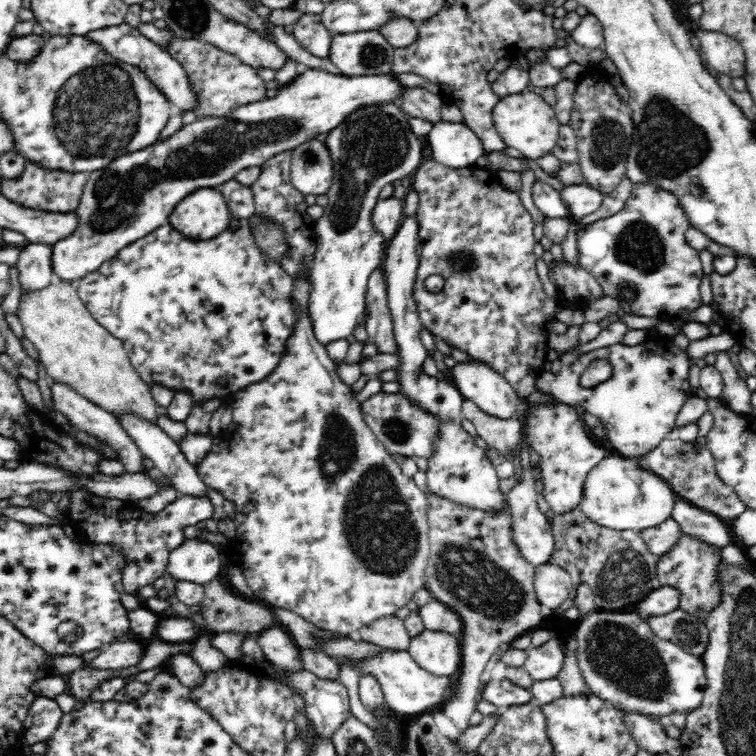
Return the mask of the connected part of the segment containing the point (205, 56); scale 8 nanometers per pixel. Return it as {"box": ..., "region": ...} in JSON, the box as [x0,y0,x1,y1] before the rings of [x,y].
{"box":[164,35,266,120],"region":[[[174,35],[165,45],[164,52],[178,61],[186,71],[189,89],[194,93],[195,105],[191,110],[196,120],[222,118],[246,104],[264,100],[266,82],[258,75],[257,68],[241,62],[236,56],[200,39],[187,39]]]}

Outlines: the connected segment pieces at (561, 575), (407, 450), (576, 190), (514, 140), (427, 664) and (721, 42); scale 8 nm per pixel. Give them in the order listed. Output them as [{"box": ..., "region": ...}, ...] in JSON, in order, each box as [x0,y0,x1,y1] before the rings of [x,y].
[{"box":[534,563,576,610],"region":[[[551,563],[535,567],[534,590],[547,610],[558,609],[575,589],[576,585],[566,569]]]},{"box":[362,390,443,458],"region":[[[383,390],[369,400],[362,403],[363,418],[366,420],[368,427],[374,432],[374,435],[380,440],[380,443],[393,455],[399,455],[406,458],[430,458],[435,457],[435,443],[443,438],[443,420],[440,416],[429,412],[425,406],[417,404],[412,397],[404,393],[390,394]]]},{"box":[561,184,608,222],"region":[[[588,184],[566,186],[561,192],[562,201],[568,207],[568,218],[578,222],[584,216],[597,212],[608,193],[604,193]]]},{"box":[492,92,561,161],"region":[[[520,92],[520,94],[504,96],[492,112],[494,126],[506,146],[516,148],[525,158],[534,161],[553,154],[558,144],[561,122],[554,108],[550,107],[538,93]]]},{"box":[409,630,461,676],"region":[[[425,630],[411,638],[409,654],[416,664],[434,676],[456,675],[461,665],[460,637]]]},{"box":[692,31,746,79],"region":[[[692,31],[696,45],[703,48],[706,65],[731,79],[745,79],[746,54],[742,45],[731,36],[720,32]]]}]

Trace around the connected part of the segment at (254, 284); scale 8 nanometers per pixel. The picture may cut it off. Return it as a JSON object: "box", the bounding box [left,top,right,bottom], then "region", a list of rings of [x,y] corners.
{"box":[75,223,295,404],"region":[[[170,223],[164,224],[164,226],[160,226],[160,228],[155,229],[154,232],[151,232],[140,239],[136,239],[132,244],[127,244],[124,248],[121,248],[114,258],[108,260],[108,262],[102,263],[102,266],[100,266],[98,270],[91,272],[89,275],[84,276],[84,278],[80,278],[75,285],[77,287],[77,293],[82,301],[82,304],[85,304],[85,307],[89,310],[89,313],[98,321],[98,324],[101,324],[112,336],[115,336],[118,340],[123,342],[124,347],[126,347],[126,351],[128,351],[128,357],[130,357],[130,361],[132,361],[132,365],[136,367],[136,371],[142,375],[142,378],[144,378],[144,381],[148,383],[148,386],[149,382],[160,381],[162,384],[170,387],[175,392],[184,392],[190,394],[196,404],[204,402],[204,400],[212,400],[214,397],[231,396],[233,393],[240,391],[241,388],[247,387],[249,384],[258,384],[258,382],[264,380],[264,378],[266,378],[266,376],[268,376],[278,364],[278,361],[283,353],[283,348],[285,347],[286,339],[292,332],[295,321],[293,306],[291,303],[293,277],[290,276],[280,264],[274,262],[273,260],[267,260],[267,258],[265,258],[261,252],[258,252],[258,247],[253,243],[253,240],[251,240],[249,225],[247,227],[242,227],[237,231],[230,231],[230,229],[226,229],[224,232],[222,232],[222,234],[220,234],[220,236],[210,238],[210,240],[198,241],[188,240],[183,234],[180,234],[177,230],[174,230]]]}

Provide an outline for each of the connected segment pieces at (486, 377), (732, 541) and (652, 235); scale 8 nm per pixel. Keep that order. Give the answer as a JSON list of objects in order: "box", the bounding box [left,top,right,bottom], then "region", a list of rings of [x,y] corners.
[{"box":[451,362,521,420],"region":[[[477,362],[474,365],[458,363],[451,369],[452,384],[467,400],[478,405],[482,412],[500,420],[516,417],[521,397],[497,371]]]},{"box":[672,498,741,547],"region":[[[681,498],[672,510],[672,518],[681,526],[684,534],[696,536],[714,547],[741,546],[731,522],[703,511]]]},{"box":[577,184,705,318],"region":[[[633,184],[632,195],[620,212],[580,227],[577,231],[577,252],[581,268],[597,280],[604,296],[615,298],[620,287],[634,287],[638,296],[631,307],[632,312],[638,316],[673,318],[683,308],[689,308],[691,312],[702,305],[700,284],[705,274],[700,252],[689,247],[684,240],[684,232],[690,226],[686,213],[671,192],[653,184]]]}]

